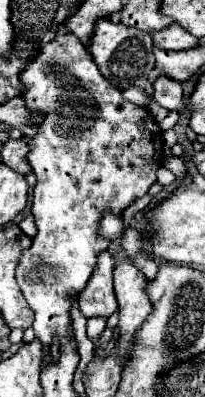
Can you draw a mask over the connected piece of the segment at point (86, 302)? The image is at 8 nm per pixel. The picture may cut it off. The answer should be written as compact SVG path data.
M101 252L97 256L93 276L79 294L79 308L85 318L91 316L107 318L117 310L119 304L113 292L113 270L115 270L115 258L109 252Z

